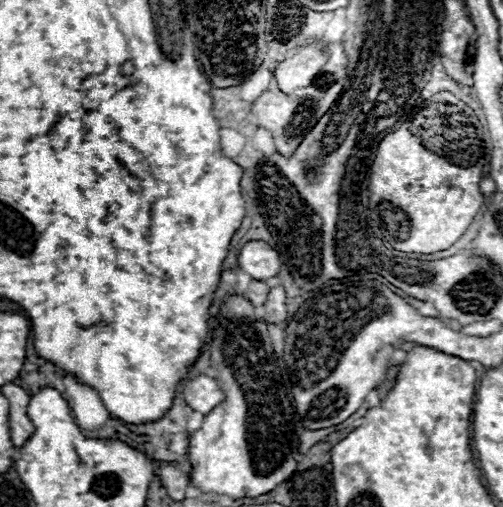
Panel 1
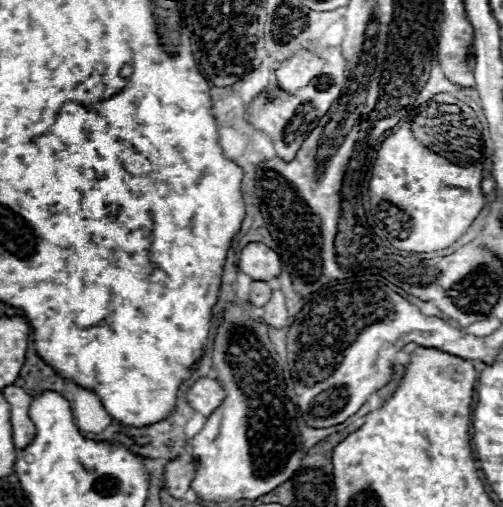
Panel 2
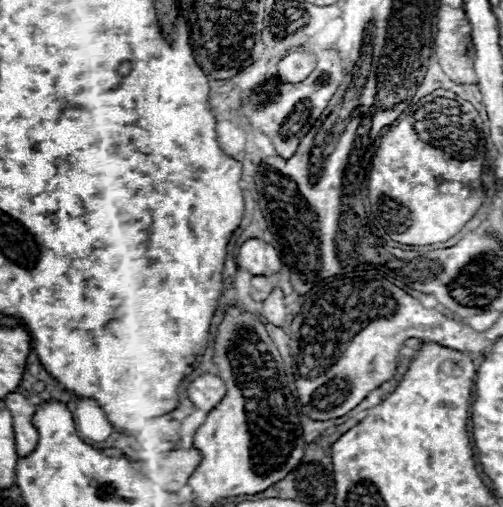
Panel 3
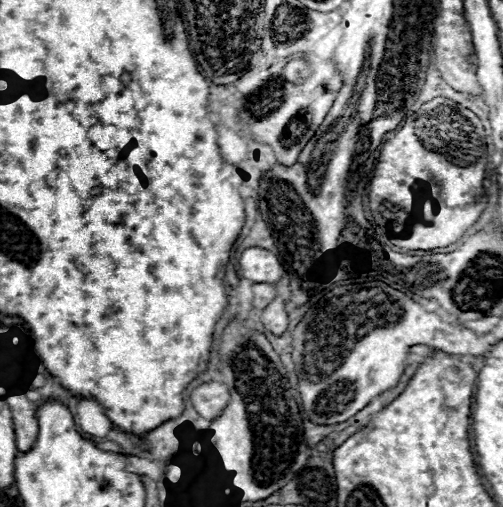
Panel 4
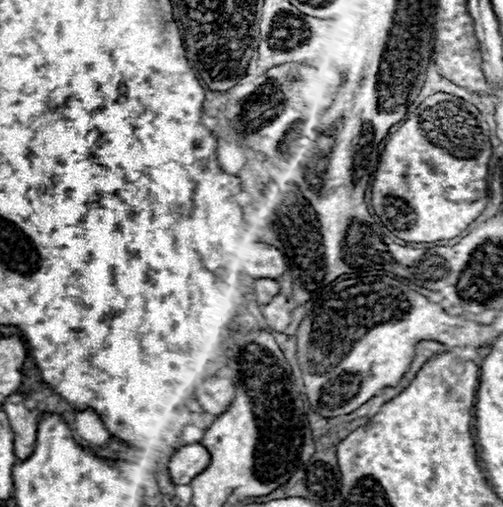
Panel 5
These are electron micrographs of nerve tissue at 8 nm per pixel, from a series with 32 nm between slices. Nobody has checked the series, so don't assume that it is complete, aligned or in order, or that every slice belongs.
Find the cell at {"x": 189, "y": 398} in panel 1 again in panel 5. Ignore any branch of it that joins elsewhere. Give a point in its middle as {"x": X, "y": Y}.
{"x": 216, "y": 395}

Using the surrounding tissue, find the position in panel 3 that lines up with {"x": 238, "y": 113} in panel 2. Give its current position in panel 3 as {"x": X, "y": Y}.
{"x": 237, "y": 107}

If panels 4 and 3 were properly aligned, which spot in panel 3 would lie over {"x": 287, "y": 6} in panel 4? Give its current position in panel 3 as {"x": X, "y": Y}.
{"x": 286, "y": 0}

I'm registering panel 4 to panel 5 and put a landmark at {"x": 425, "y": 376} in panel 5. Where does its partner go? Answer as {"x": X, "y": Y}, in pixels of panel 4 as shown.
{"x": 422, "y": 382}

